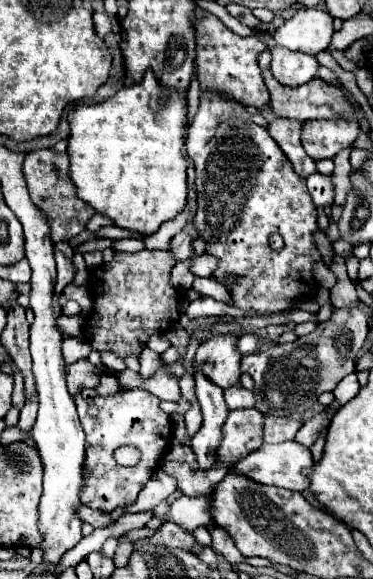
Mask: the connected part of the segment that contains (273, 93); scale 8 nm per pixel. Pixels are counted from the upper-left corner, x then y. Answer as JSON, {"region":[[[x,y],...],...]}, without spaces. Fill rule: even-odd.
{"region":[[[266,69],[262,71],[264,75],[264,81],[266,81],[266,87],[270,91],[270,107],[272,107],[272,113],[276,117],[284,117],[284,119],[294,119],[294,121],[304,121],[304,119],[320,119],[320,117],[350,117],[350,115],[356,115],[354,113],[354,107],[348,103],[348,99],[344,97],[342,89],[338,85],[332,85],[332,83],[326,83],[322,79],[312,79],[304,85],[300,85],[300,89],[292,89],[292,87],[284,87],[280,85],[272,71]]]}

